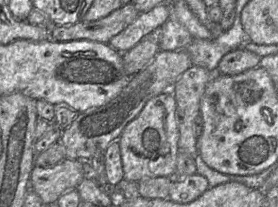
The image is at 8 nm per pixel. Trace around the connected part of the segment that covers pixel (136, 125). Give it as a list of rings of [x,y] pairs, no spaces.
[[[173,87],[152,97],[141,112],[122,131],[120,145],[124,179],[138,182],[143,178],[173,178],[178,158],[179,128]]]

